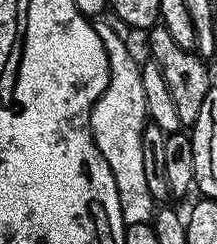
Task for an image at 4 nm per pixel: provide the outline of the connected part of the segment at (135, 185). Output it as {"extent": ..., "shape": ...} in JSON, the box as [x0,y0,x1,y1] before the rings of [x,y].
{"extent":[89,17,155,224],"shape":[[[105,17],[94,18],[92,24],[95,33],[99,33],[103,41],[103,49],[107,49],[109,66],[107,89],[103,89],[89,118],[93,140],[99,153],[103,153],[103,161],[107,161],[111,169],[111,177],[115,177],[115,189],[119,193],[121,216],[125,224],[149,223],[155,214],[155,200],[151,197],[151,188],[147,185],[143,166],[143,129],[147,122],[147,105],[143,97],[142,64],[137,63],[136,57],[129,52],[124,37]]]}

